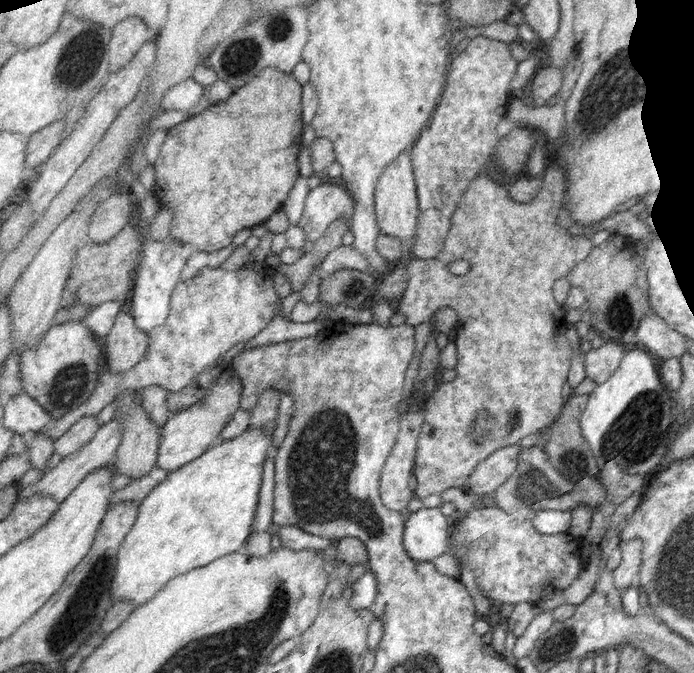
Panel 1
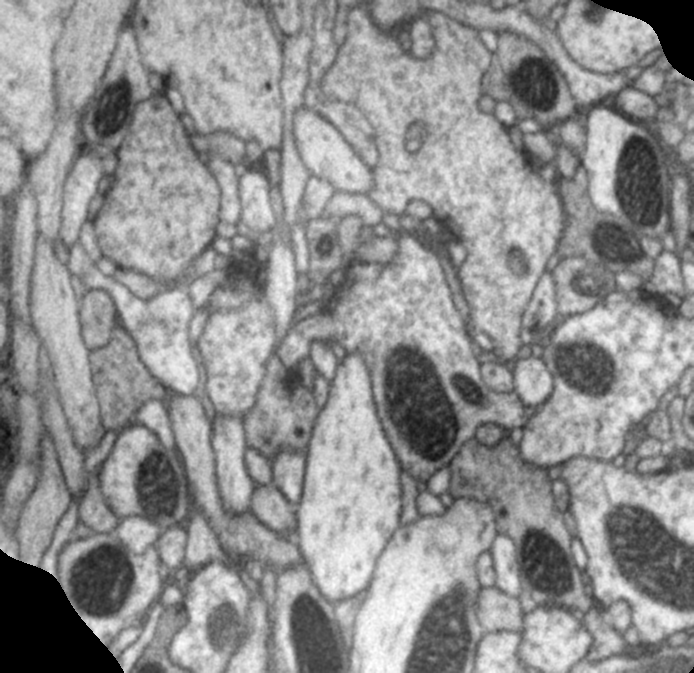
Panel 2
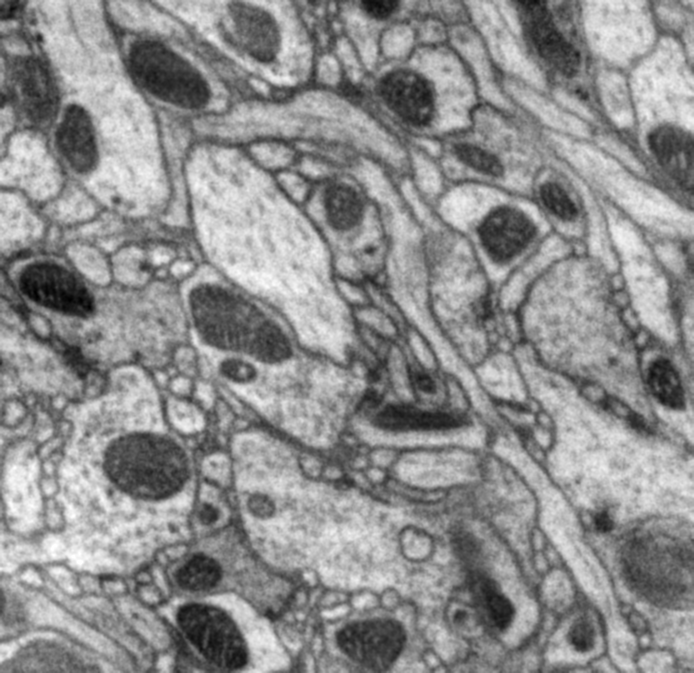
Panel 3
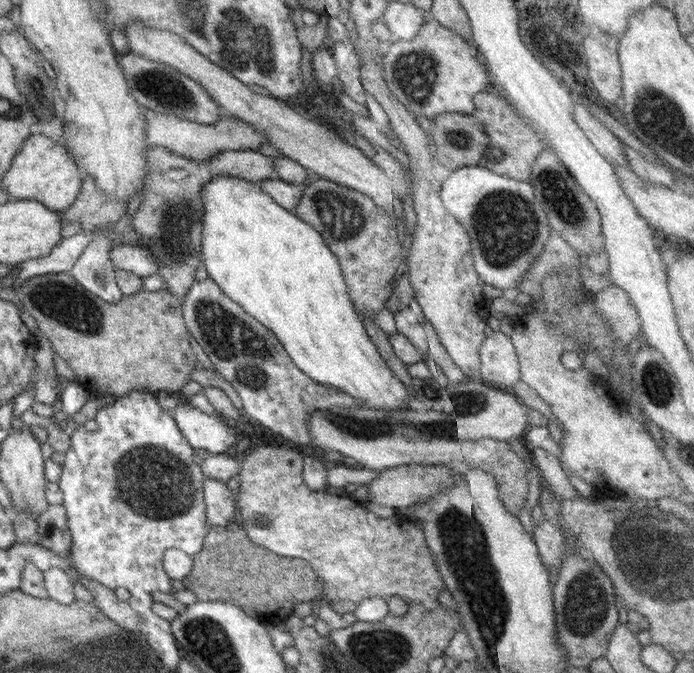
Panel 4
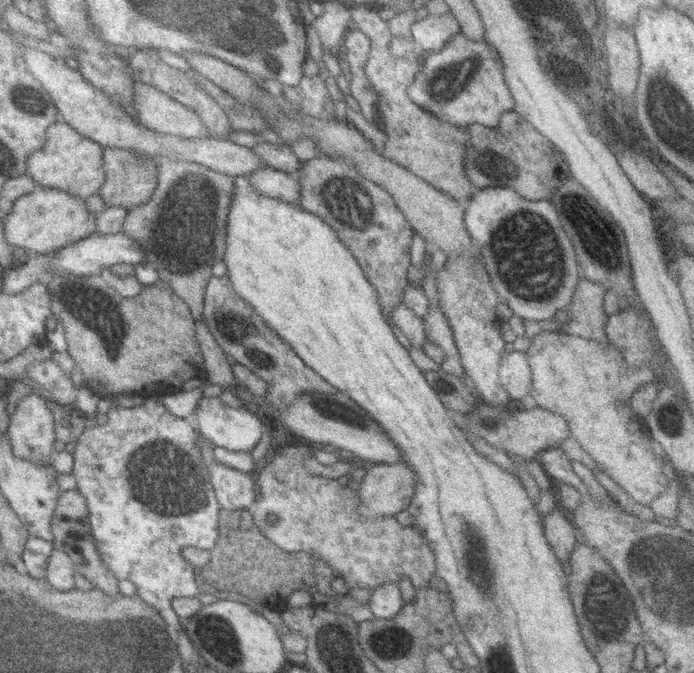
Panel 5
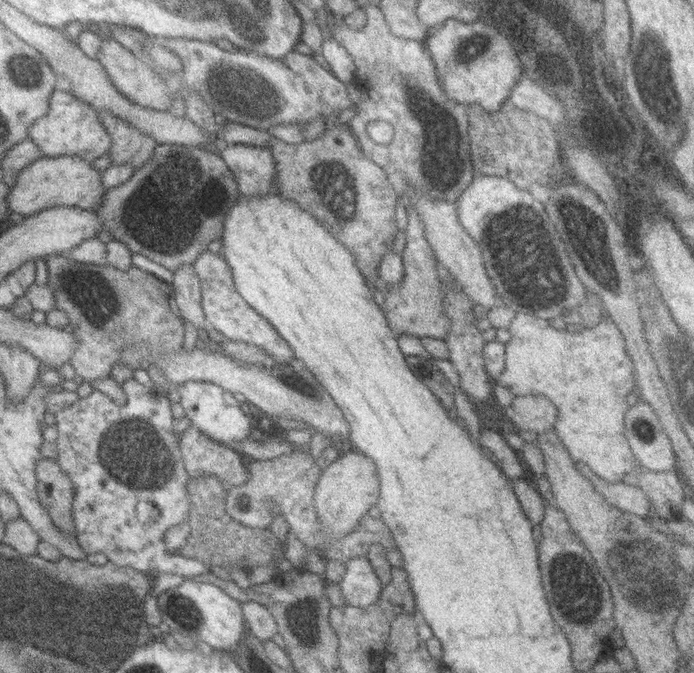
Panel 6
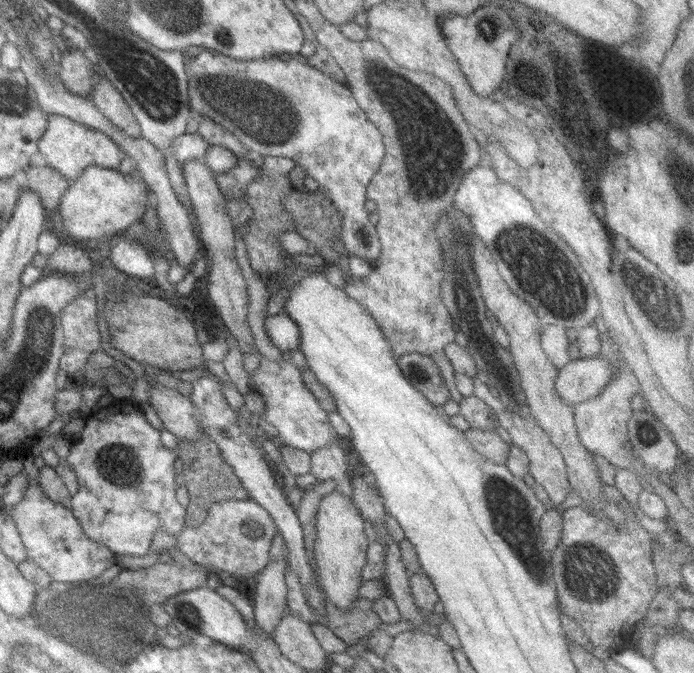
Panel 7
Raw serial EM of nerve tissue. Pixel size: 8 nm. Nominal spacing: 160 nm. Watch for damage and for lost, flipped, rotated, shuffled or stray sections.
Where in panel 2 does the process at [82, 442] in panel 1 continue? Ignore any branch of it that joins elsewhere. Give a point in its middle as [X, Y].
[202, 548]

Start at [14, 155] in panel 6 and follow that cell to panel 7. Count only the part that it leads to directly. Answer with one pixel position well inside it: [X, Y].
[50, 185]

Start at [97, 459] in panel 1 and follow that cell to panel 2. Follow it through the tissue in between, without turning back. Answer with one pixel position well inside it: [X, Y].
[236, 486]

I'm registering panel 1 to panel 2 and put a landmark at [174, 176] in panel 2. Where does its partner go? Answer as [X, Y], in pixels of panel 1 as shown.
[265, 148]

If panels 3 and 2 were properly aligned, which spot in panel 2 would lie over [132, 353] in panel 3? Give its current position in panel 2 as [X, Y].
[524, 459]

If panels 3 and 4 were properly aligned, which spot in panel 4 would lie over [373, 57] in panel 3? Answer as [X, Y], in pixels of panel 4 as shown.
[370, 45]

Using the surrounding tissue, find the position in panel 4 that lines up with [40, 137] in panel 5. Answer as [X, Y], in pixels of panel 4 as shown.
[26, 145]

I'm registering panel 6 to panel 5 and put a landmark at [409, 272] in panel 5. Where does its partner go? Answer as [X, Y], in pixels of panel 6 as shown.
[395, 258]

